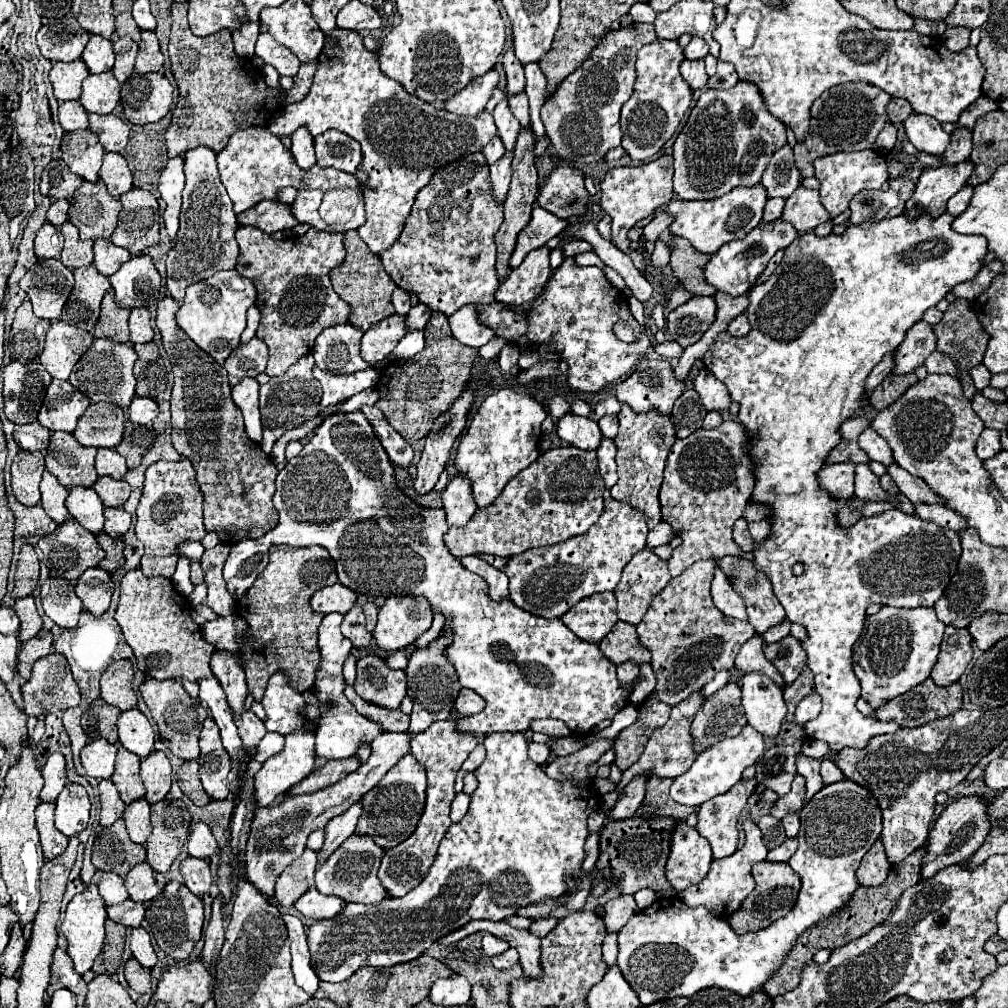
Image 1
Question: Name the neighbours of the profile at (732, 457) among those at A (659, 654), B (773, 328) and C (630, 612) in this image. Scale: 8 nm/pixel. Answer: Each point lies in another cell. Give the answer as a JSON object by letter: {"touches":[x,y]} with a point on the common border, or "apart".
{"A":{"touches":[709,588]},"B":{"touches":[751,457]},"C":{"touches":[668,568]}}

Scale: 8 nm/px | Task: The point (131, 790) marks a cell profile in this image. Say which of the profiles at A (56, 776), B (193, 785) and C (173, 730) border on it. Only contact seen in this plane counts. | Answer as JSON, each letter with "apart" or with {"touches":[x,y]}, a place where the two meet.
{"A":"apart","B":"apart","C":"apart"}

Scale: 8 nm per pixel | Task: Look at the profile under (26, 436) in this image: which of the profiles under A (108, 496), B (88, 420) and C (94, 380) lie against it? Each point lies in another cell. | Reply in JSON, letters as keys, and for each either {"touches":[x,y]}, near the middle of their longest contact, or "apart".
{"A":"apart","B":"apart","C":"apart"}

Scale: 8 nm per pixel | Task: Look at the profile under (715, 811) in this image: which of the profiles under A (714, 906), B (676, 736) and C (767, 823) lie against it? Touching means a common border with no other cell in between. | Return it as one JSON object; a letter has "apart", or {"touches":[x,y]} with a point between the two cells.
{"A":{"touches":[726,856]},"B":"apart","C":"apart"}

